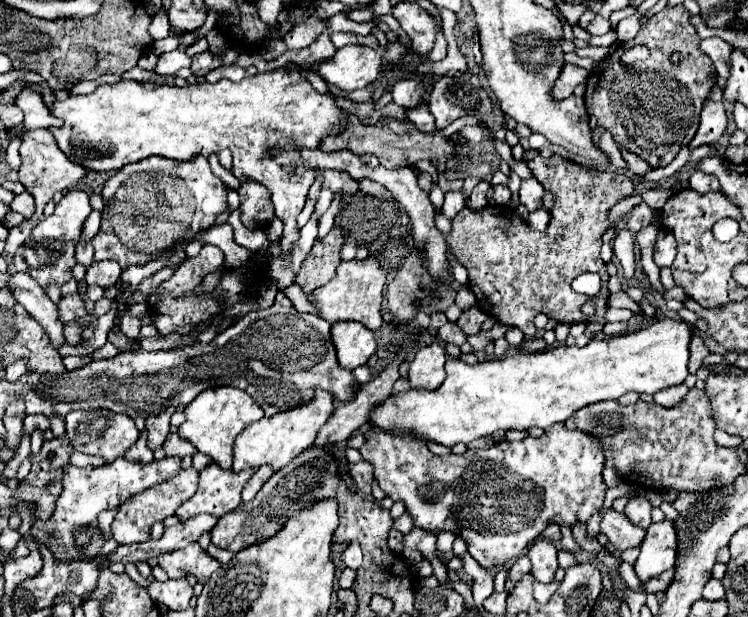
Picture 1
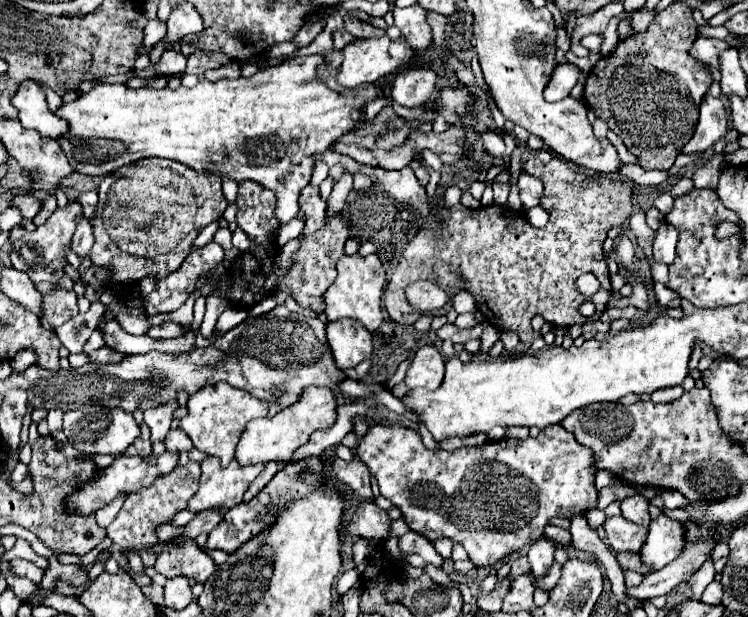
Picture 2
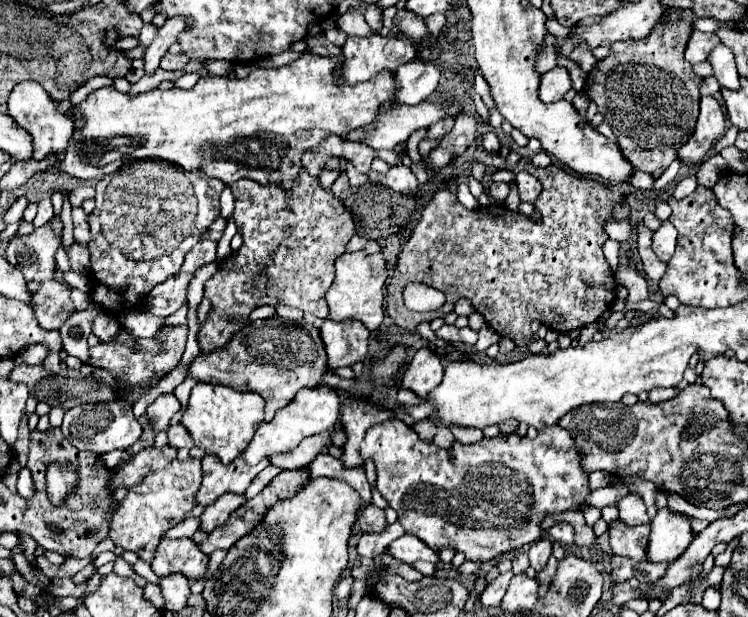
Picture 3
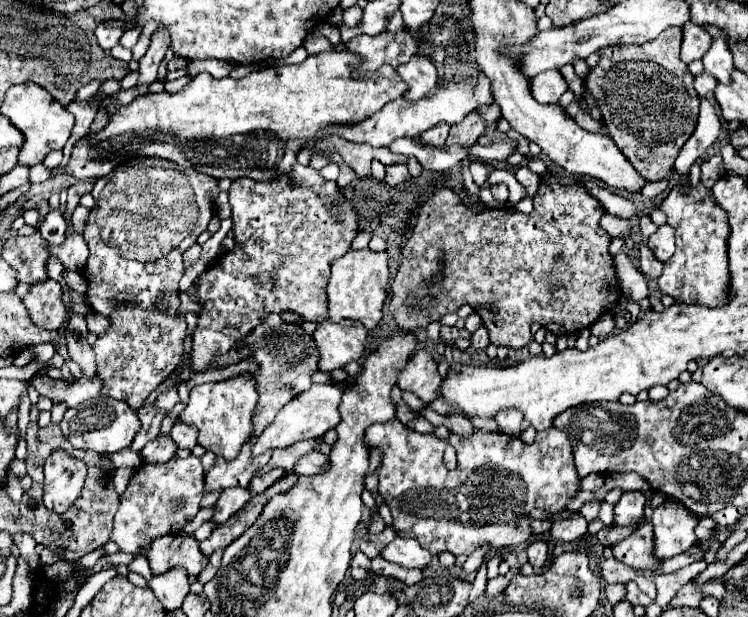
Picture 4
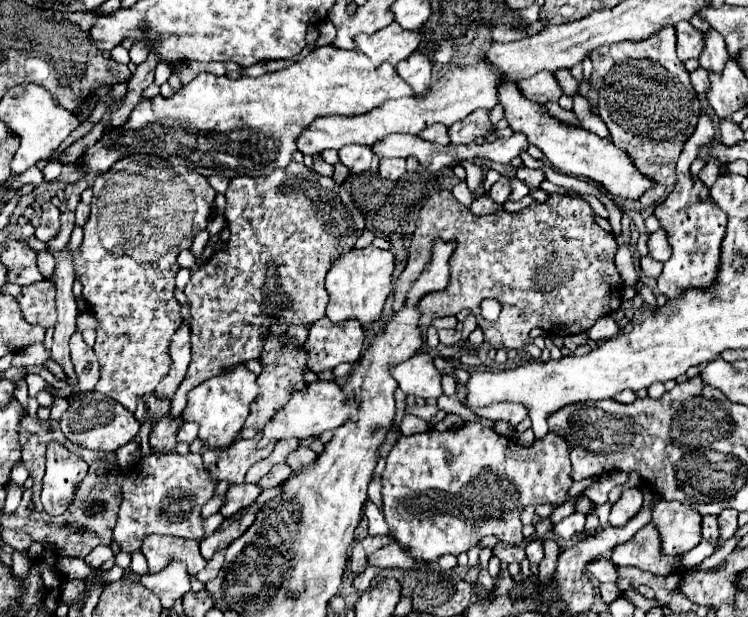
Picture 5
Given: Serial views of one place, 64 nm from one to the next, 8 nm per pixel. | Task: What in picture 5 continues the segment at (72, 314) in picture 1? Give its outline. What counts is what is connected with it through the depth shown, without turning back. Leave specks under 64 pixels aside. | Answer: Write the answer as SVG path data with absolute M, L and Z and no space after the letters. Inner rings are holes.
M40 280L22 288L16 296L24 318L30 324L38 324L42 328L54 328L58 320L56 312L56 286L50 280Z

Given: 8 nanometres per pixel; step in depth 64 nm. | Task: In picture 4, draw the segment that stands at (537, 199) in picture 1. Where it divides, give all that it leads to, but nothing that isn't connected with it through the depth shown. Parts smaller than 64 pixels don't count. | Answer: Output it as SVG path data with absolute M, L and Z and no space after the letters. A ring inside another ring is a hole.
M524 166L524 168L518 168L516 180L524 186L528 198L534 198L534 196L536 196L536 192L538 192L538 188L540 188L540 176L538 176L538 174L534 174L532 170L528 170L528 168Z

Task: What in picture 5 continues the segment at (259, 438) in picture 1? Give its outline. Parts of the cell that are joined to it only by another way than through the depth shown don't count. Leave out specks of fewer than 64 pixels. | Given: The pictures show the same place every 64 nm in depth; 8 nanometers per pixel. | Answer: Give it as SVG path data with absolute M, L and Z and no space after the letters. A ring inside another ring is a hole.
M312 382L304 390L296 392L288 404L274 414L270 424L266 424L262 438L260 438L260 448L266 448L270 442L280 442L280 440L308 440L308 438L318 438L326 430L334 430L342 426L346 420L356 420L356 404L352 400L346 400L342 394L340 386L336 382Z

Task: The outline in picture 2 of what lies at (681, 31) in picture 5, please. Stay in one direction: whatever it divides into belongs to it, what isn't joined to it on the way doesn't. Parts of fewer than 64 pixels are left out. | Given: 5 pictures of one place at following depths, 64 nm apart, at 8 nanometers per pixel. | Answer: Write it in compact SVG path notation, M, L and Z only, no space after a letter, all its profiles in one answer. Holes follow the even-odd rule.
M700 38L696 40L696 44L692 46L692 56L698 58L700 62L704 64L712 64L716 70L718 70L718 58L720 58L720 52L728 50L730 46L724 42L724 40L716 40L716 38Z

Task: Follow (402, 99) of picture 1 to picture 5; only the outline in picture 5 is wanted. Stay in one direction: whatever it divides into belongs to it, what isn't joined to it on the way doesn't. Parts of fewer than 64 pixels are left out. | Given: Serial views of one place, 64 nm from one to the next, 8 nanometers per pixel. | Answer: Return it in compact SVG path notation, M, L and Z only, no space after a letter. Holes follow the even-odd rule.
M414 52L408 60L400 62L396 70L412 86L414 96L422 96L432 86L432 64L424 54Z

